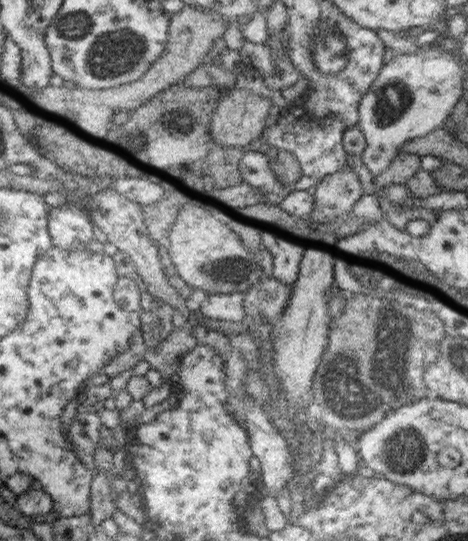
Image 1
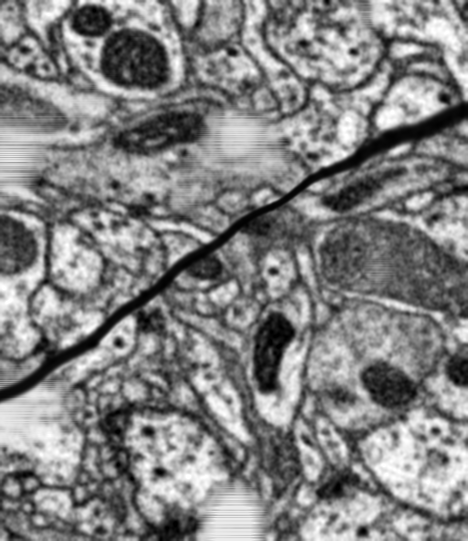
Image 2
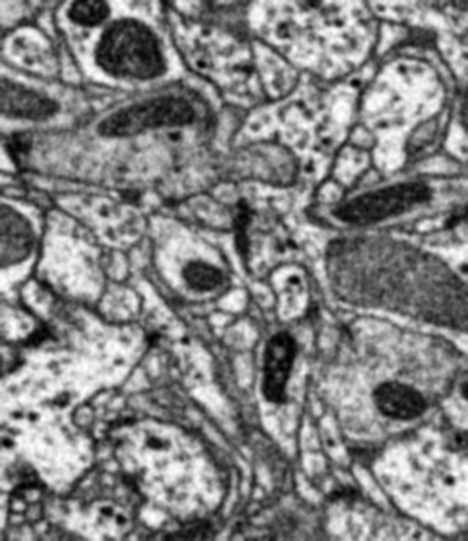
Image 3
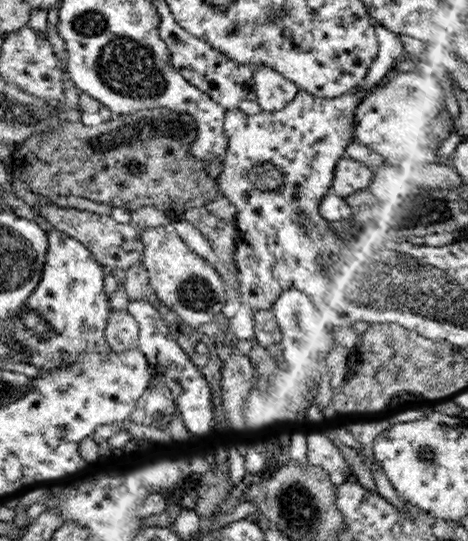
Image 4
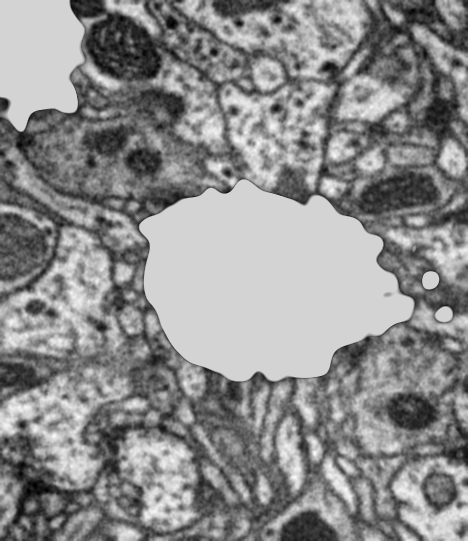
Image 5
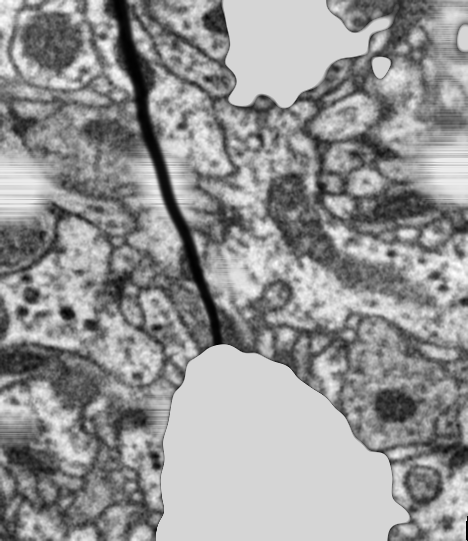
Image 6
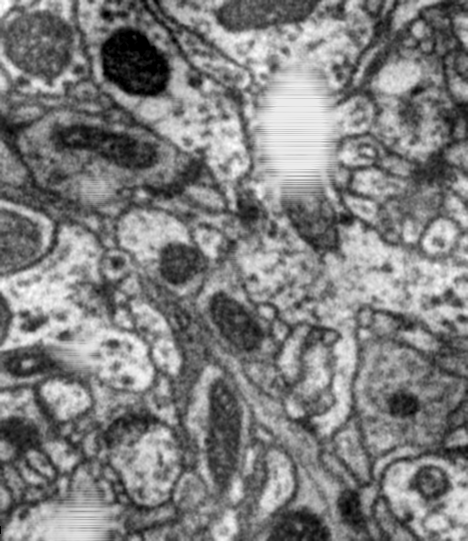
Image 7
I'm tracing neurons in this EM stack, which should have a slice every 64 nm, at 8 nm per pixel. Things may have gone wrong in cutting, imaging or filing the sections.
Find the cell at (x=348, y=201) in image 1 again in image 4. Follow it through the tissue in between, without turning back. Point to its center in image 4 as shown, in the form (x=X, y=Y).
(x=351, y=174)

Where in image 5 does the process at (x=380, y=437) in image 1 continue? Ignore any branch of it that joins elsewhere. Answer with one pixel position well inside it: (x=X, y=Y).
(x=463, y=505)

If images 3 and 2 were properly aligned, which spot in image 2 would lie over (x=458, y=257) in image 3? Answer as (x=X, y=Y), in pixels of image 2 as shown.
(x=448, y=238)

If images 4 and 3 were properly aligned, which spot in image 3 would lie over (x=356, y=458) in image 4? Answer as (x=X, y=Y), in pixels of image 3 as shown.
(x=358, y=483)

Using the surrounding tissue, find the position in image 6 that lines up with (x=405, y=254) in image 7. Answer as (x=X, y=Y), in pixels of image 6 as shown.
(x=396, y=257)

